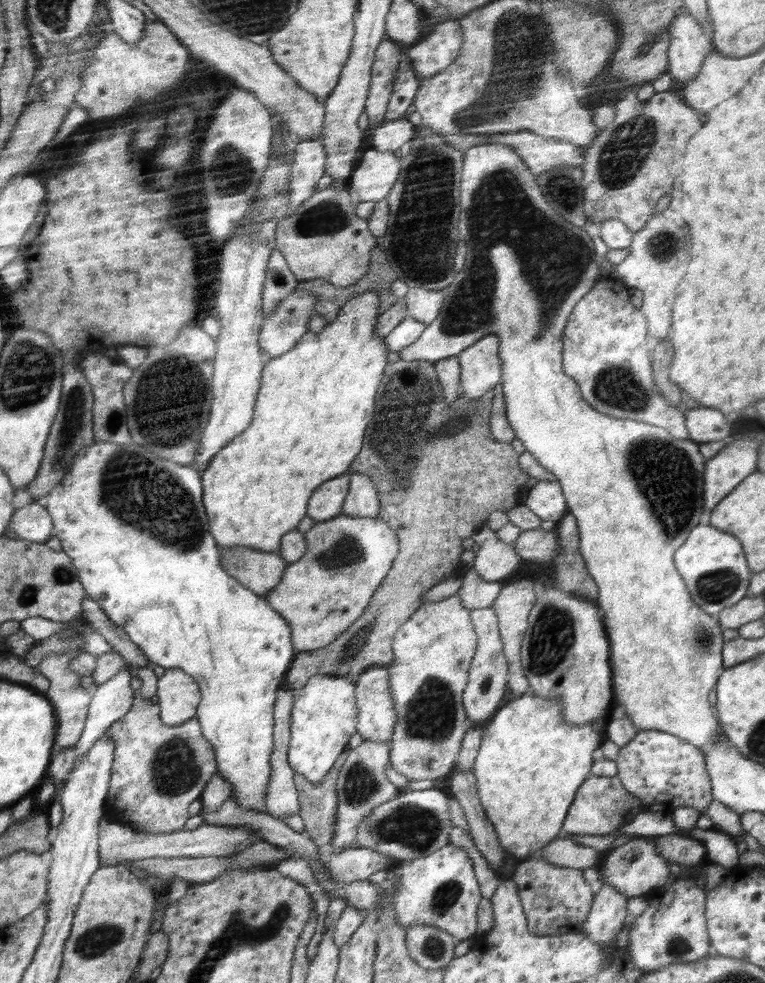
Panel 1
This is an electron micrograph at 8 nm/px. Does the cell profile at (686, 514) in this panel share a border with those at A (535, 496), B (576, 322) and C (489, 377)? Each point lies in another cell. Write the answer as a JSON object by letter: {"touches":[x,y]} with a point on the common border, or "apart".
{"A":{"touches":[563,495]},"B":{"touches":[579,388]},"C":{"touches":[478,340]}}

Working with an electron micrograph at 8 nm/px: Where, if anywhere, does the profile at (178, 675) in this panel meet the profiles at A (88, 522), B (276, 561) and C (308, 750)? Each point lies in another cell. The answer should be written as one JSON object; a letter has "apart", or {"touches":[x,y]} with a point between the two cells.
{"A":{"touches":[194,680]},"B":"apart","C":"apart"}

